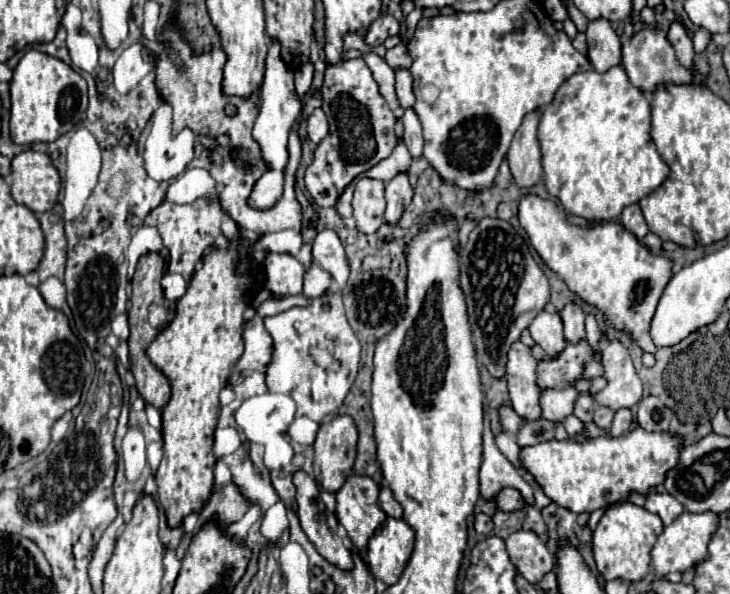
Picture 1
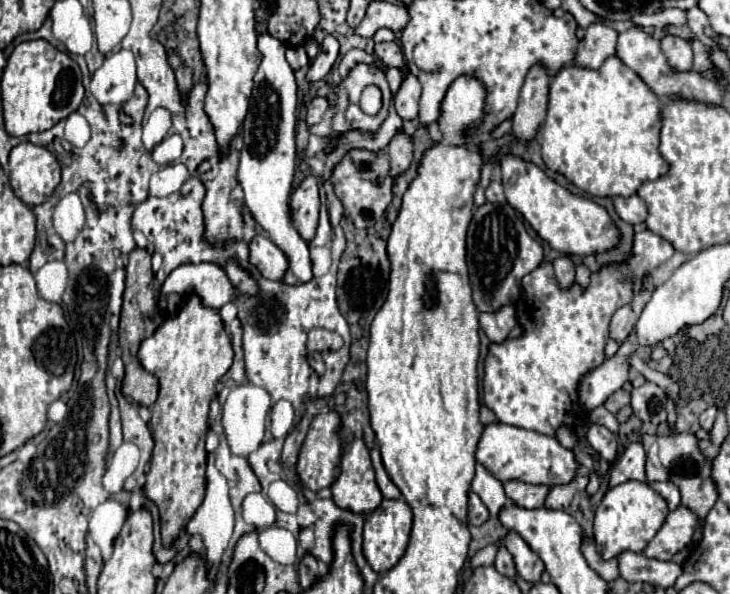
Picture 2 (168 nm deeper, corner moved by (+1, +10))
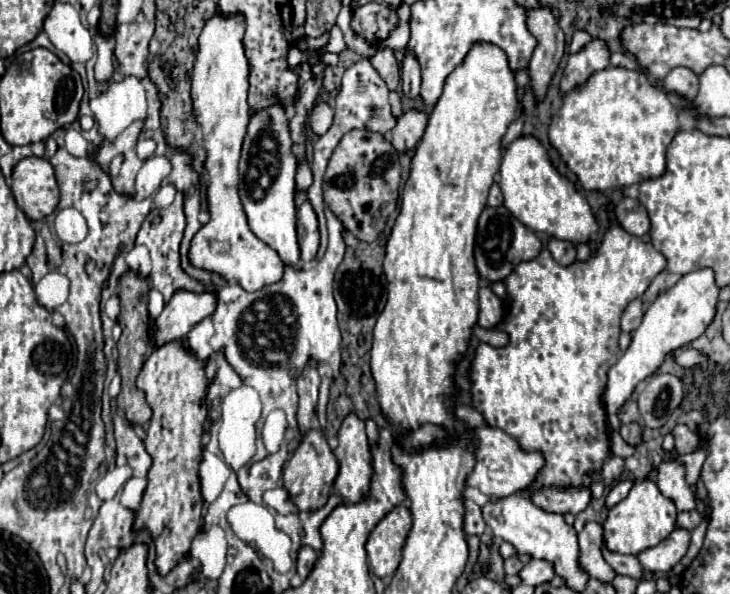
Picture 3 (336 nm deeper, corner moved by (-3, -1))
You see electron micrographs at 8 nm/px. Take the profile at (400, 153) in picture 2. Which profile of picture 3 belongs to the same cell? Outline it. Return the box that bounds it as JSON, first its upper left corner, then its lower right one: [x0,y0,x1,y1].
[390,109,428,153]

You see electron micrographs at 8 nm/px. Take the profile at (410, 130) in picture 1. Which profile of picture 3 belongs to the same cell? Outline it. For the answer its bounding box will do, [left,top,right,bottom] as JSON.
[402,49,420,97]

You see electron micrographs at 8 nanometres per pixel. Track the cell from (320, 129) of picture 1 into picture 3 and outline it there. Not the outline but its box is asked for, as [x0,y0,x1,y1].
[308,101,334,135]

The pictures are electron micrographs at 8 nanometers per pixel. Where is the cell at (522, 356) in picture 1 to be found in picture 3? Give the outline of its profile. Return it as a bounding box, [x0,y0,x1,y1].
[478,285,504,329]

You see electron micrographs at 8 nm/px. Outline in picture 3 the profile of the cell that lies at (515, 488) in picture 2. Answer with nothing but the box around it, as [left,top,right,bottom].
[532,487,590,515]

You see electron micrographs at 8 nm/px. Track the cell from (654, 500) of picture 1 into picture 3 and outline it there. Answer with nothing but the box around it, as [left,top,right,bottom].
[656,451,704,511]

